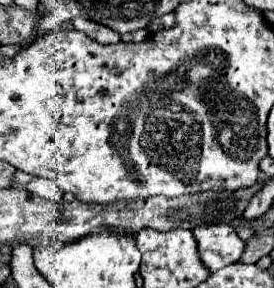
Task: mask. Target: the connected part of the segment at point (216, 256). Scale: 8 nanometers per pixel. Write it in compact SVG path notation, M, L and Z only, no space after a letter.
M230 224L196 226L192 234L198 242L200 260L210 272L238 262L244 254L244 244Z

